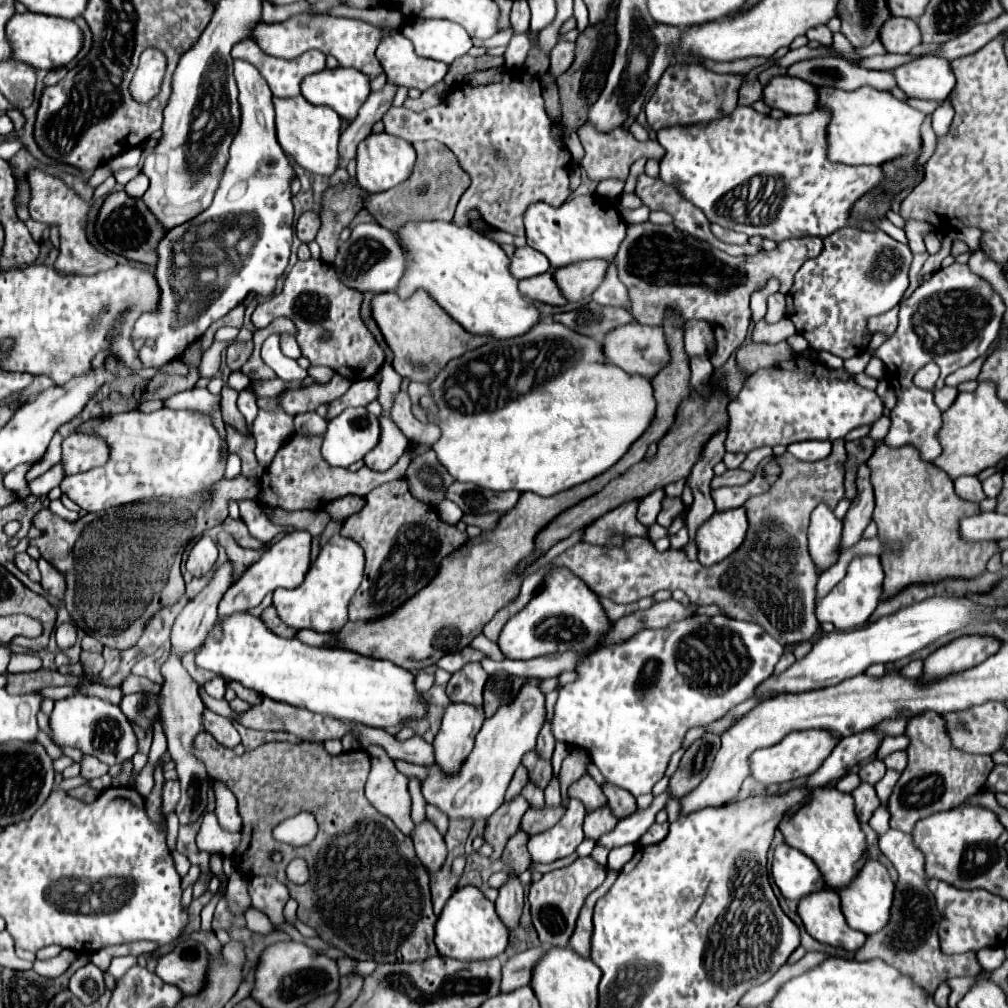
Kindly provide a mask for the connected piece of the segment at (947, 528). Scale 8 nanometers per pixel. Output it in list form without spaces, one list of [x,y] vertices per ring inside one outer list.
[[[881,442],[867,460],[867,466],[871,470],[871,484],[875,490],[873,520],[879,526],[877,536],[883,542],[899,540],[903,544],[899,554],[887,554],[881,558],[885,570],[881,598],[889,598],[915,582],[977,576],[985,570],[987,560],[999,552],[995,542],[967,544],[959,538],[959,518],[979,514],[979,506],[959,498],[949,474],[931,462],[923,462],[915,446],[893,448]]]

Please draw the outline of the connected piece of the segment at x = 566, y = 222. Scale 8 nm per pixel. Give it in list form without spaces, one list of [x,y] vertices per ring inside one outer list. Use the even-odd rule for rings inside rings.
[[[575,196],[559,208],[547,206],[543,202],[529,206],[525,212],[525,230],[527,244],[545,254],[553,268],[563,268],[593,258],[613,260],[619,244],[625,238],[627,224],[613,204],[597,196]]]

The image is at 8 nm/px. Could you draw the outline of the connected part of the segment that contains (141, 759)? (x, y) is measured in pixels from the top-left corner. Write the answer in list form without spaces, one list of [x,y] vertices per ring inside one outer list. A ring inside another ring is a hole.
[[[137,752],[135,756],[133,756],[133,774],[131,774],[131,778],[129,778],[129,782],[127,782],[127,786],[133,786],[133,782],[135,782],[135,778],[137,778],[137,774],[141,772],[141,768],[147,764],[147,756],[145,754],[141,754],[141,752]]]

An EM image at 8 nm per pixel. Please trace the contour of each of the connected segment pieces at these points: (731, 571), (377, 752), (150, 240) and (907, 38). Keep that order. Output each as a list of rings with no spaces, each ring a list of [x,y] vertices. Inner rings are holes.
[[[835,440],[833,452],[817,462],[801,462],[795,460],[791,454],[779,456],[777,462],[783,468],[779,480],[771,486],[767,494],[753,496],[745,502],[749,518],[747,538],[743,546],[723,562],[705,568],[699,562],[691,562],[683,549],[667,550],[659,554],[653,542],[637,536],[629,538],[621,548],[579,542],[553,558],[547,566],[539,568],[535,574],[527,576],[517,600],[497,612],[493,620],[487,622],[487,626],[483,628],[483,634],[491,642],[497,642],[505,622],[513,614],[523,610],[523,606],[527,606],[527,602],[543,586],[549,570],[567,568],[575,576],[579,576],[597,596],[611,598],[619,604],[631,604],[639,598],[653,596],[657,590],[679,588],[689,596],[691,602],[697,602],[701,606],[717,604],[731,618],[763,626],[781,644],[809,640],[819,630],[819,622],[815,618],[817,572],[815,566],[807,560],[809,514],[819,502],[835,508],[837,502],[843,498],[843,444],[845,440]]]
[[[371,746],[367,752],[373,760],[373,770],[367,780],[367,800],[381,814],[389,816],[405,836],[411,836],[415,824],[409,816],[411,796],[407,792],[407,778],[379,746]]]
[[[125,190],[113,192],[105,198],[97,220],[97,238],[109,252],[131,258],[147,266],[155,266],[157,244],[159,240],[165,238],[165,234],[167,234],[165,226],[161,226],[161,222],[151,214],[151,210],[147,210],[141,198],[131,198]]]
[[[893,16],[889,22],[883,24],[883,30],[879,32],[879,40],[887,52],[909,54],[915,46],[921,44],[921,30],[917,22],[911,22],[909,18]]]

